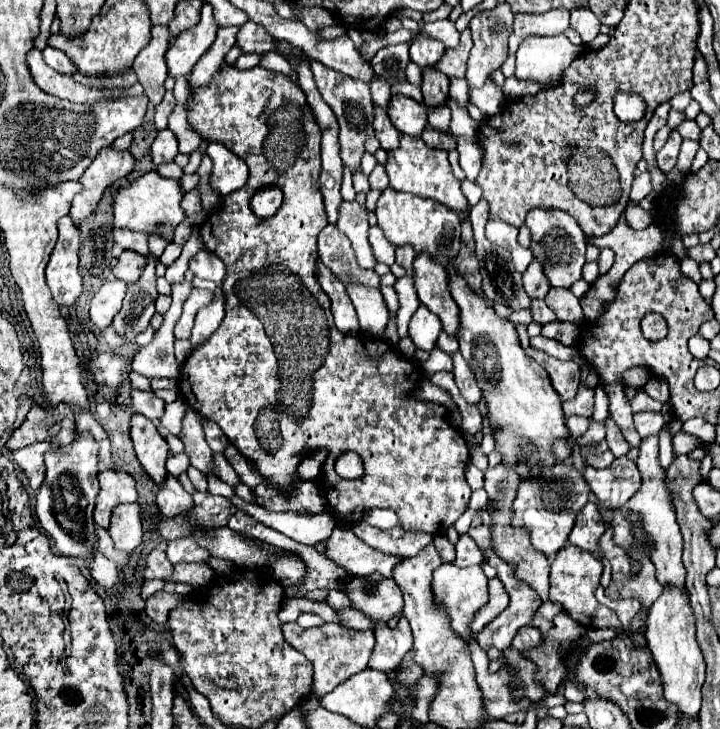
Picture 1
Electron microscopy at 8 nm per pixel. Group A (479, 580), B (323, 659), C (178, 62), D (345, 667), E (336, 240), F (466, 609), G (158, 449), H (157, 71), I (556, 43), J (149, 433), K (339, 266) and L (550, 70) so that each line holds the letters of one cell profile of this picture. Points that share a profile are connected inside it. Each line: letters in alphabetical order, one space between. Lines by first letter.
A F
B D
C
E K
G J
H
I L

